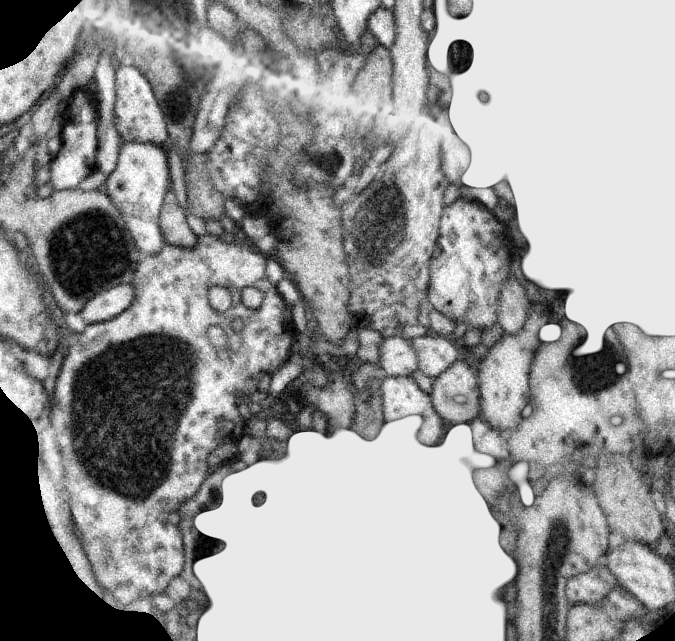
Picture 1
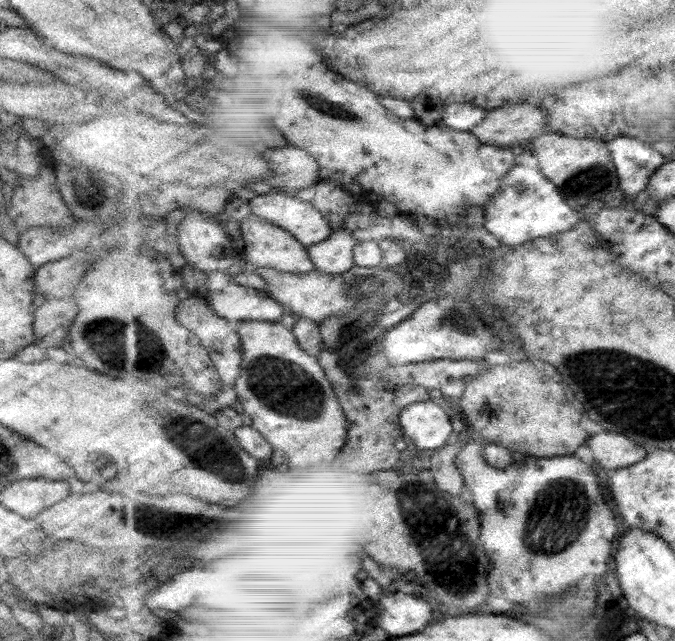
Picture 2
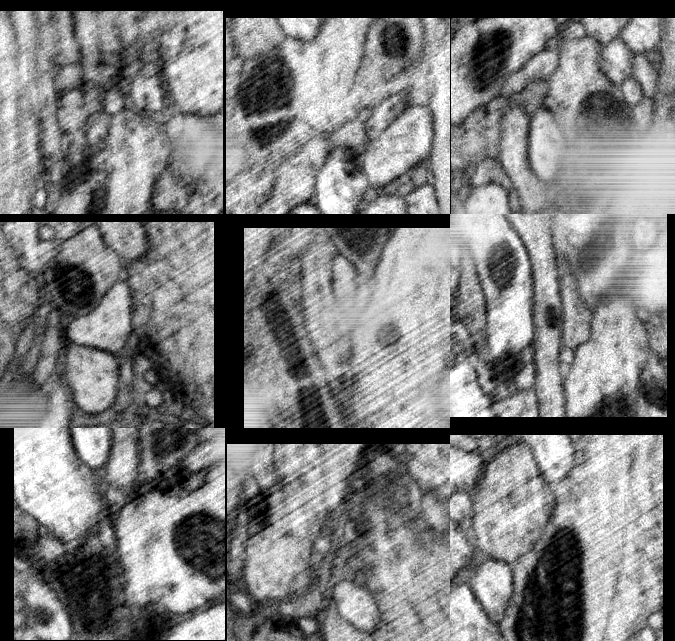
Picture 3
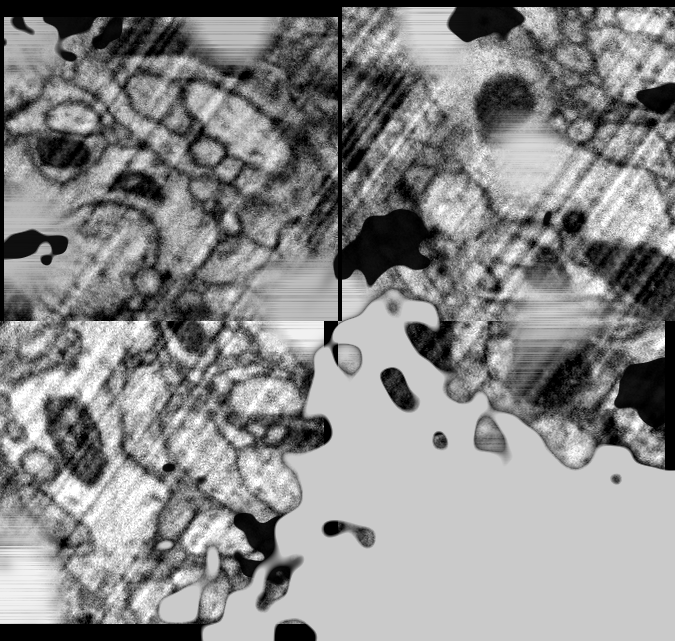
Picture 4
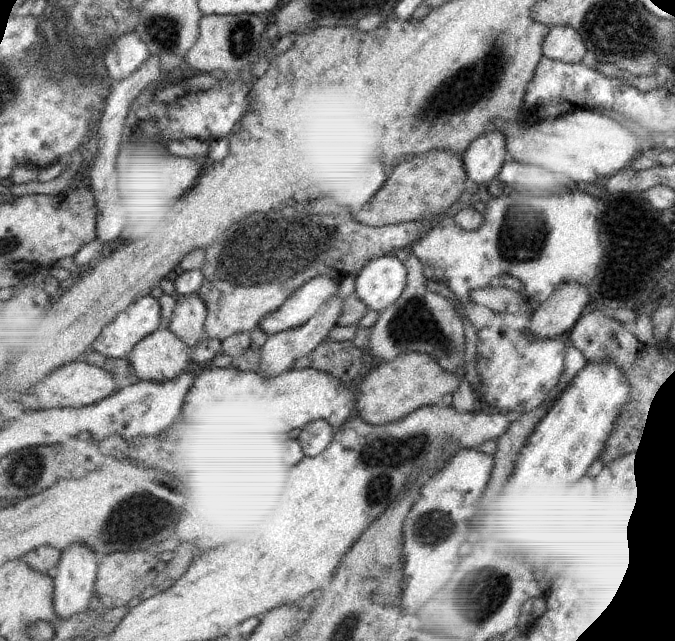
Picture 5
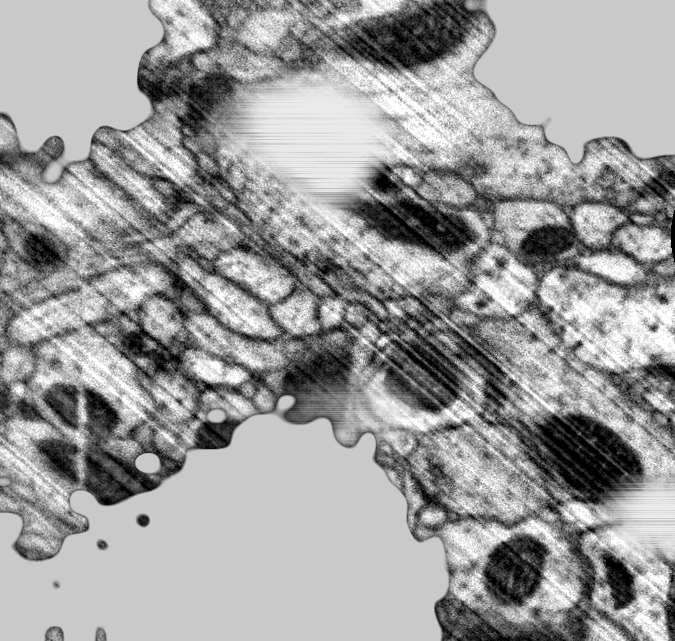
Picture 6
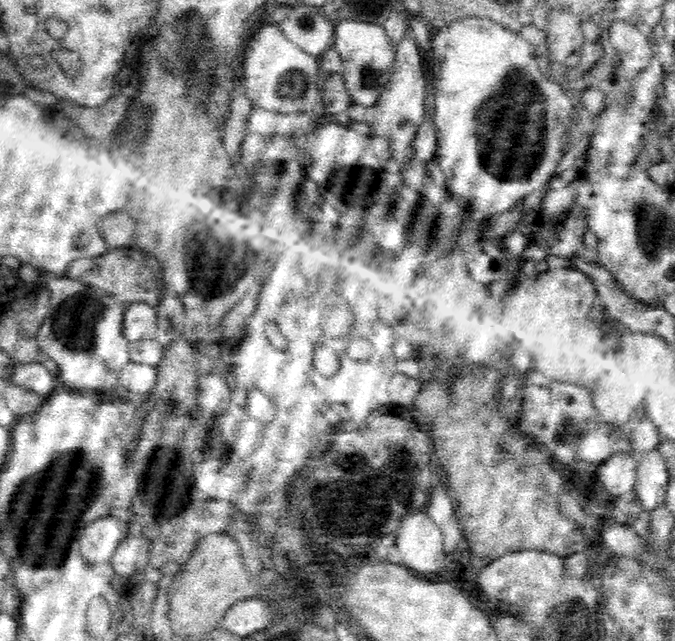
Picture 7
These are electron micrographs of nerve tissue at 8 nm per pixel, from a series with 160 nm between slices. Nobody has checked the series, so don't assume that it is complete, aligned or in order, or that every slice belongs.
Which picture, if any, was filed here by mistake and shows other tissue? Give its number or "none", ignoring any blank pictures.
7

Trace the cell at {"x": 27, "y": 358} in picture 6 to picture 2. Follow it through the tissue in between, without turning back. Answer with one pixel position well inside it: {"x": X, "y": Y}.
{"x": 52, "y": 322}

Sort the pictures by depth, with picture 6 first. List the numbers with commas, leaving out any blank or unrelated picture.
6, 2, 3, 5, 1, 4

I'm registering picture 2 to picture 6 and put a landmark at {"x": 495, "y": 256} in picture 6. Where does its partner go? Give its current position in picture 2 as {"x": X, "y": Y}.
{"x": 544, "y": 192}

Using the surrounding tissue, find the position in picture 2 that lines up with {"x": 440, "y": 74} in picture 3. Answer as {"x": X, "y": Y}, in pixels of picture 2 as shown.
{"x": 133, "y": 164}

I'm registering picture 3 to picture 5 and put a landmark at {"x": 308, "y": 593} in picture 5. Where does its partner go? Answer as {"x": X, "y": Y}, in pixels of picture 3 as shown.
{"x": 343, "y": 355}

